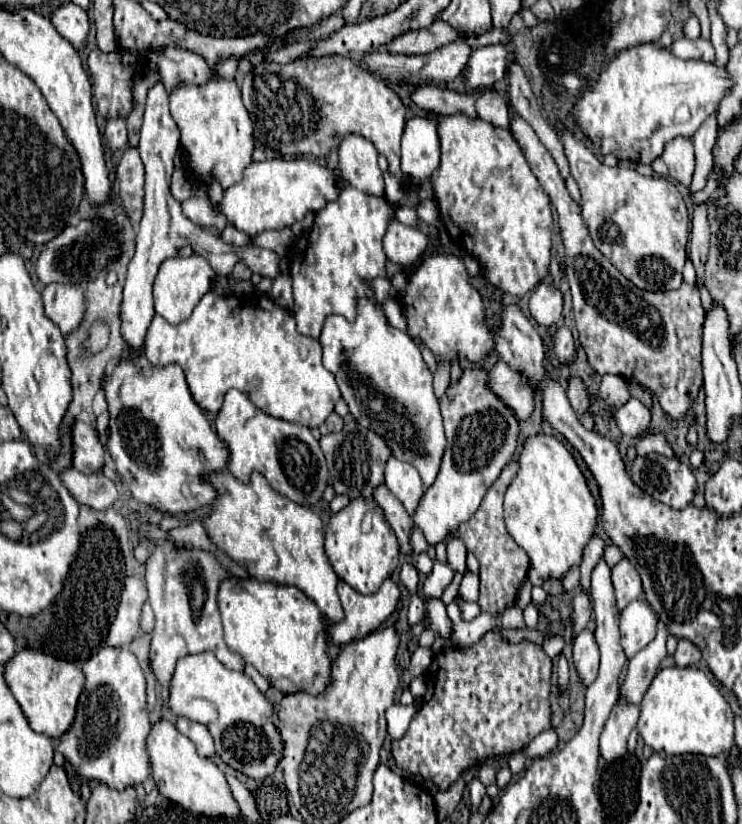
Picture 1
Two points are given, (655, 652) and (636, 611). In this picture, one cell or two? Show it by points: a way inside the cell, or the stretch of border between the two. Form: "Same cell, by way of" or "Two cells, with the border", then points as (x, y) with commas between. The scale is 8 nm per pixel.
Two cells, with the border (628, 659), (633, 658), (637, 652), (640, 652), (654, 640), (654, 637), (657, 635), (658, 621)

